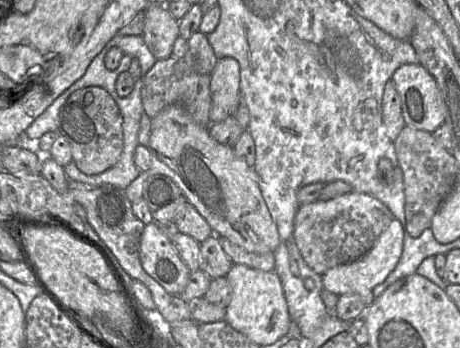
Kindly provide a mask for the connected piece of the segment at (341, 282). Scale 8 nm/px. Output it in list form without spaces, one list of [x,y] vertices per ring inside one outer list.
[[[394,218],[381,233],[371,250],[360,259],[329,269],[322,275],[323,288],[338,295],[359,294],[368,295],[373,289],[383,283],[397,266],[404,245],[404,230],[401,222]]]

